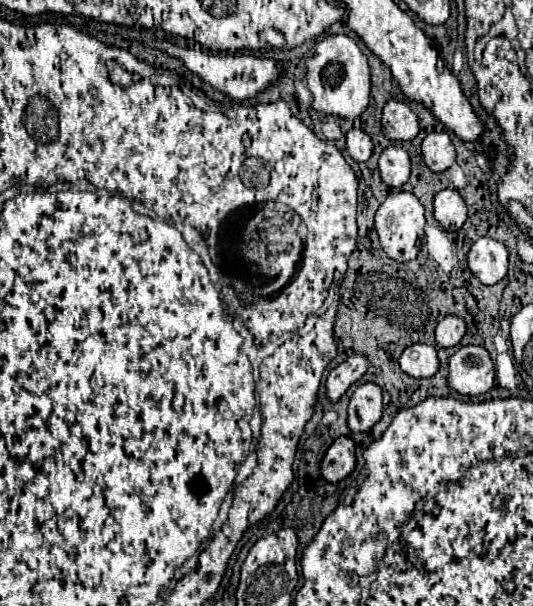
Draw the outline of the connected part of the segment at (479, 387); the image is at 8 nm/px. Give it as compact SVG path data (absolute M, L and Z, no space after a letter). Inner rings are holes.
M482 345L460 347L448 361L450 387L462 395L482 395L494 385L494 363Z

